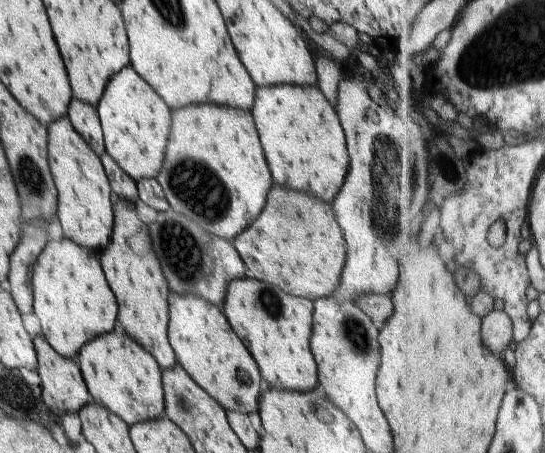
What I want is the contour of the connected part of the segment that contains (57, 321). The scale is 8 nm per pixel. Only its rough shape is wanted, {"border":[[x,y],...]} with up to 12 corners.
{"border":[[48,240],[31,275],[44,339],[72,359],[116,327],[100,252]]}

